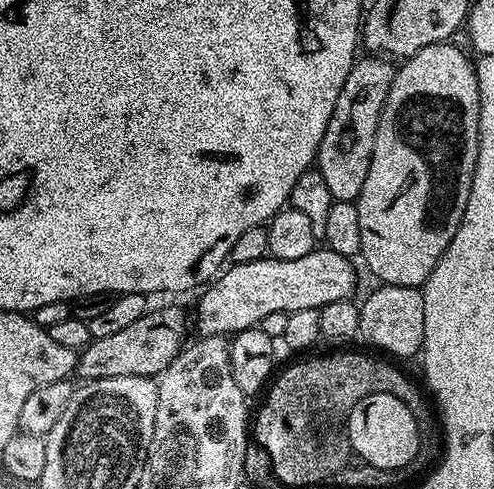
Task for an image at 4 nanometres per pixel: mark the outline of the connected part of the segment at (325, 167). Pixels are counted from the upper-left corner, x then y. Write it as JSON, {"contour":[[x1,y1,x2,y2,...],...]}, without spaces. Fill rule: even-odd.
{"contour":[[382,56,365,57,355,61,352,72,348,74,344,87,341,88,340,97,333,108,332,119,326,125,324,139,321,140,316,159,316,169,327,181,328,192,338,202,354,202,358,199,368,174,379,116,394,83,396,68,389,59]]}

